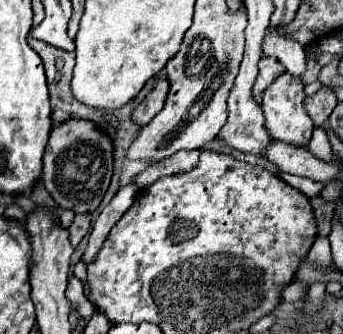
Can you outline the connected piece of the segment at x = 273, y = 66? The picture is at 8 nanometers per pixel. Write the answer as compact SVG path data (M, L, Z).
M273 56L263 58L263 60L259 62L259 76L257 76L257 82L255 82L255 86L253 86L253 94L255 94L255 96L257 96L257 94L263 94L265 88L267 88L277 76L281 76L283 72L285 72L285 66L283 66L277 58L273 58Z

